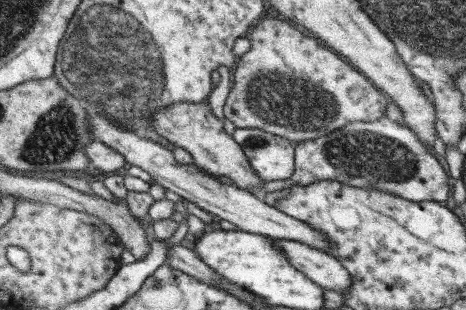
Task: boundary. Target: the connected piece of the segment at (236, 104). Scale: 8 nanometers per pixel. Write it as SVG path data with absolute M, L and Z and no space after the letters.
M263 19L258 22L258 25L252 30L252 34L249 37L252 47L248 52L239 57L239 63L234 70L234 84L231 89L229 98L227 99L226 106L224 107L225 118L233 122L236 129L238 128L256 128L263 132L274 133L275 136L292 140L293 142L303 140L313 140L319 138L324 134L333 132L338 128L347 126L351 122L356 120L362 120L363 122L377 120L384 116L385 107L391 100L374 87L359 71L354 69L349 63L347 63L342 57L339 57L335 52L328 48L321 48L315 40L311 38L305 38L301 32L297 32L293 26L289 26L289 23L281 22L278 19Z

